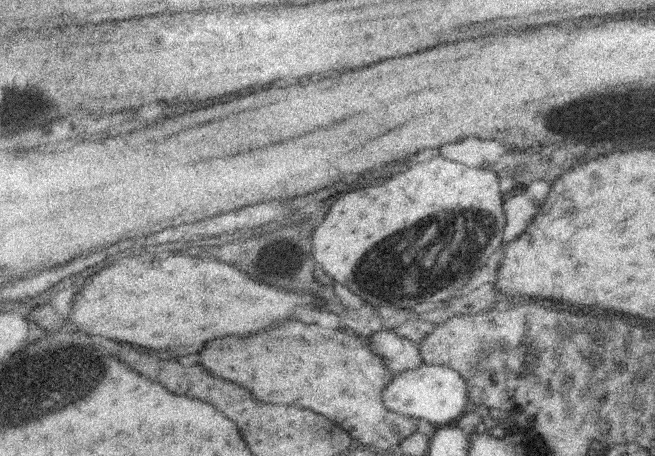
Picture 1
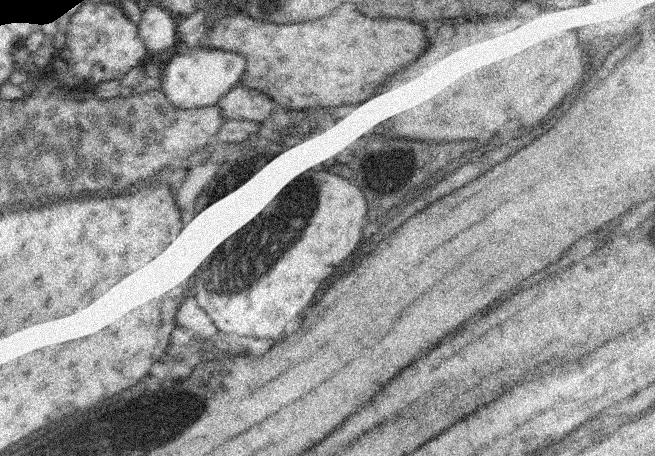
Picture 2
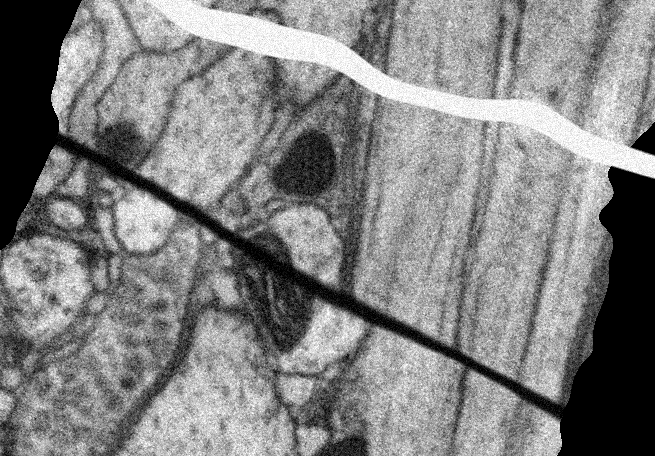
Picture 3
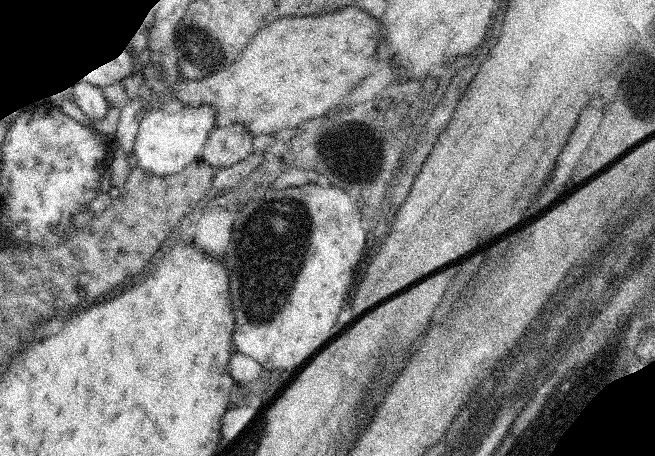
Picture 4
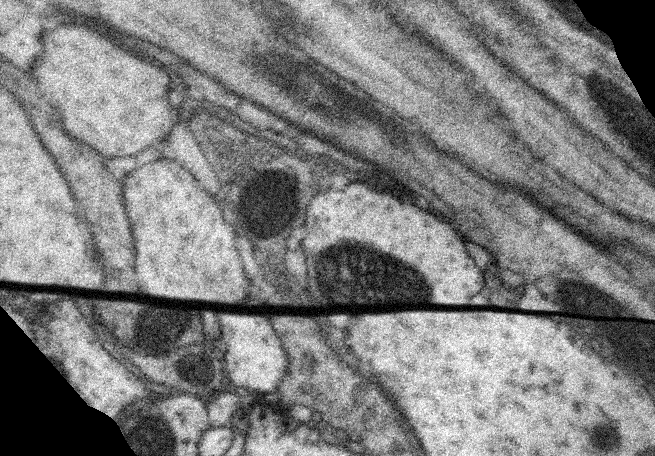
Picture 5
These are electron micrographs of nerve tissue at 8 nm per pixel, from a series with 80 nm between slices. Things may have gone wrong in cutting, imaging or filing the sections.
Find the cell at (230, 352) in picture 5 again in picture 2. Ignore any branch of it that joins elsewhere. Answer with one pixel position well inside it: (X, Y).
(197, 80)

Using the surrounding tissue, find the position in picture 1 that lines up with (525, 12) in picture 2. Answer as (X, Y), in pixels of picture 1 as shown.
(93, 339)

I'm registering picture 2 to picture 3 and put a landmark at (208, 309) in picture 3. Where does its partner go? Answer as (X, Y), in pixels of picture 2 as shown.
(175, 178)

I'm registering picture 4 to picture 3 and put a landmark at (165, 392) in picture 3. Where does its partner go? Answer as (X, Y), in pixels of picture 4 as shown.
(117, 311)

